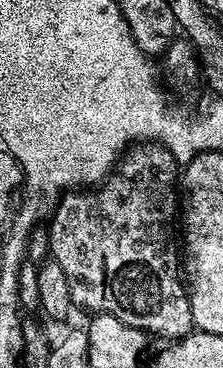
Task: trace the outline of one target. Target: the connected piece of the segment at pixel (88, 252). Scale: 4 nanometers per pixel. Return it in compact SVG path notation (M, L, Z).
M143 142L137 145L134 145L127 153L126 156L120 161L117 171L106 177L98 186L92 187L90 190L72 190L66 193L56 206L55 211L51 213L49 217L49 225L51 224L51 248L49 244L50 255L55 259L56 262L61 266L61 270L65 270L65 278L69 281L69 294L71 295L72 305L76 309L79 308L88 308L88 313L98 314L100 312L108 312L113 314L113 318L117 318L121 322L125 322L129 326L134 328L140 328L142 332L150 334L152 337L155 336L164 336L164 341L174 342L184 336L188 336L190 332L193 331L193 314L191 313L191 297L187 295L187 289L185 287L184 281L181 279L181 252L175 249L175 232L177 236L177 185L181 180L181 168L179 162L175 160L170 151L164 146L154 143L154 142Z

